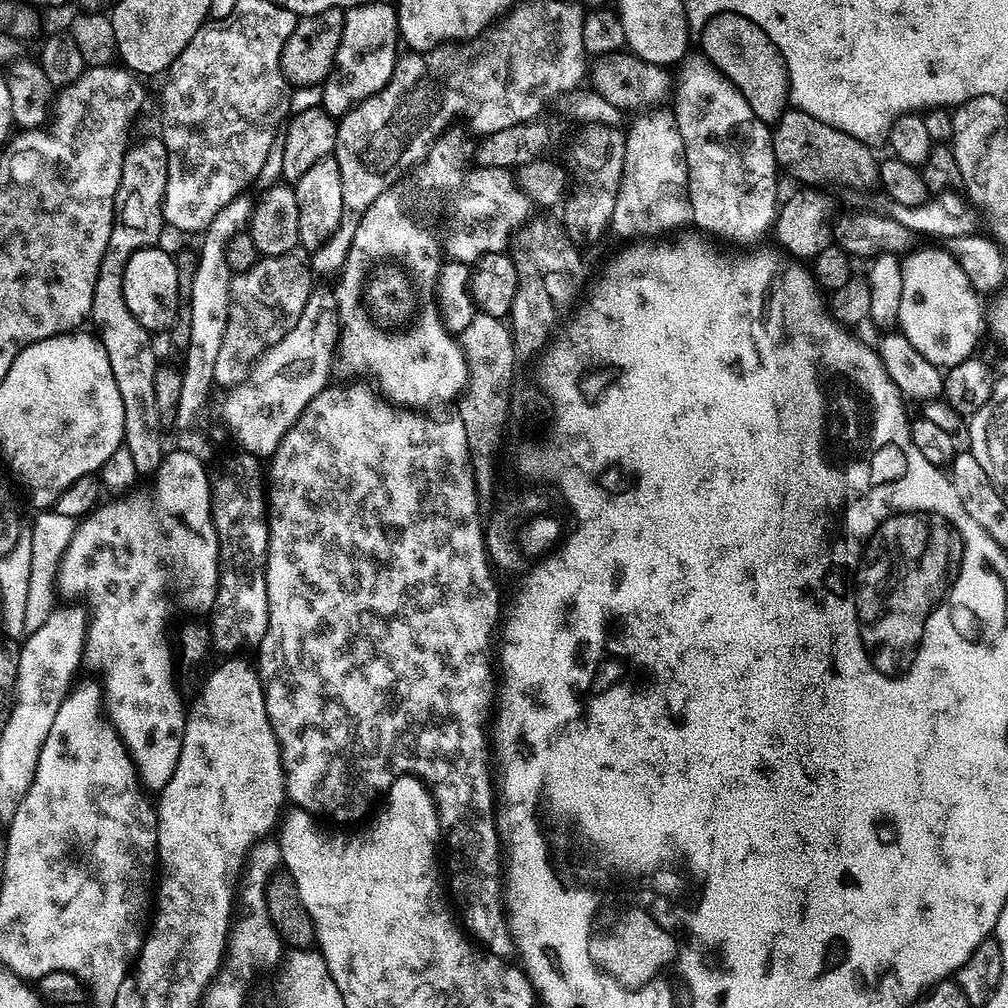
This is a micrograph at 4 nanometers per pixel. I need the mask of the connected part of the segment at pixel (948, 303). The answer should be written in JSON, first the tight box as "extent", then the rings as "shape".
{"extent":[898,247,986,370],"shape":[[[947,247],[909,251],[902,260],[902,302],[898,310],[898,328],[904,337],[937,368],[947,370],[964,360],[973,359],[980,327],[985,327],[986,312],[980,309],[981,293],[970,286]]]}

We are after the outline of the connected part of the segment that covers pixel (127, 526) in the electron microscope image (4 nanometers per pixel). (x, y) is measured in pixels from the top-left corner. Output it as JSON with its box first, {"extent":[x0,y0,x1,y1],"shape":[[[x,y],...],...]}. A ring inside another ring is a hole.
{"extent":[58,504,186,790],"shape":[[[108,504],[97,507],[88,517],[85,517],[76,529],[76,534],[70,546],[66,550],[63,561],[60,564],[60,575],[58,577],[58,592],[64,598],[84,598],[86,596],[87,607],[90,609],[90,621],[88,624],[88,640],[84,644],[84,660],[92,663],[94,667],[104,667],[104,680],[102,679],[102,691],[106,701],[106,715],[112,721],[116,732],[123,738],[128,746],[133,760],[136,761],[137,769],[143,787],[148,790],[159,790],[170,782],[174,770],[178,766],[178,754],[182,754],[182,738],[184,737],[184,721],[186,719],[185,709],[176,705],[176,696],[172,693],[172,660],[174,664],[174,648],[168,645],[168,622],[165,617],[168,614],[168,604],[160,593],[160,576],[152,572],[152,528],[144,524],[140,512],[132,504]]]}

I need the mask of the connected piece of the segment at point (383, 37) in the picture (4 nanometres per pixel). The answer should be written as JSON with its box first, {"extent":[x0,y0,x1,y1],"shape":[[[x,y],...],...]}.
{"extent":[321,2,400,117],"shape":[[[362,2],[345,11],[342,42],[338,42],[338,54],[332,72],[322,85],[321,105],[329,116],[344,117],[349,109],[378,94],[386,86],[386,82],[390,82],[398,59],[396,44],[398,45],[399,40],[400,23],[391,3]]]}

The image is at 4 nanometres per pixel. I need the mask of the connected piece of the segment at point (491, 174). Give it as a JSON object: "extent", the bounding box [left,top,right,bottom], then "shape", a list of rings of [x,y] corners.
{"extent":[446,167,534,266],"shape":[[[477,167],[473,171],[472,185],[477,190],[486,190],[488,195],[484,205],[474,206],[472,212],[472,226],[468,230],[456,230],[447,234],[446,244],[452,252],[461,252],[458,260],[472,266],[477,263],[478,257],[486,256],[489,252],[504,252],[510,241],[529,223],[528,215],[534,211],[532,197],[529,196],[518,183],[513,173],[507,168]]]}

